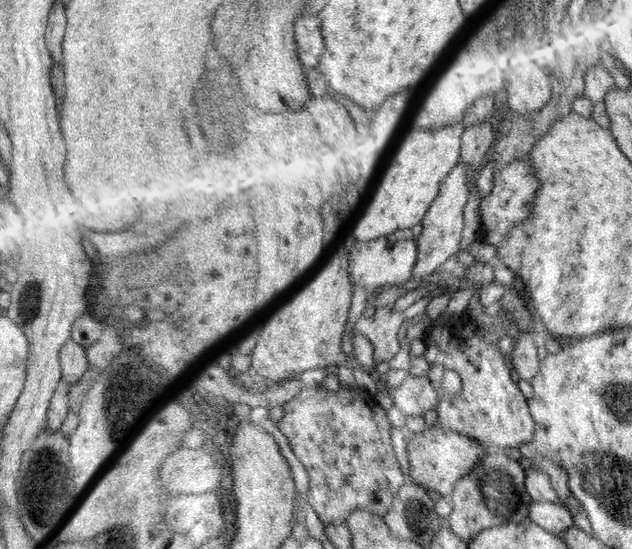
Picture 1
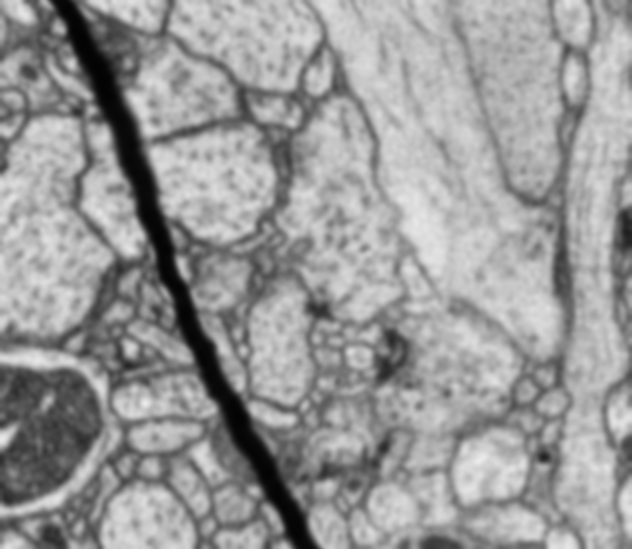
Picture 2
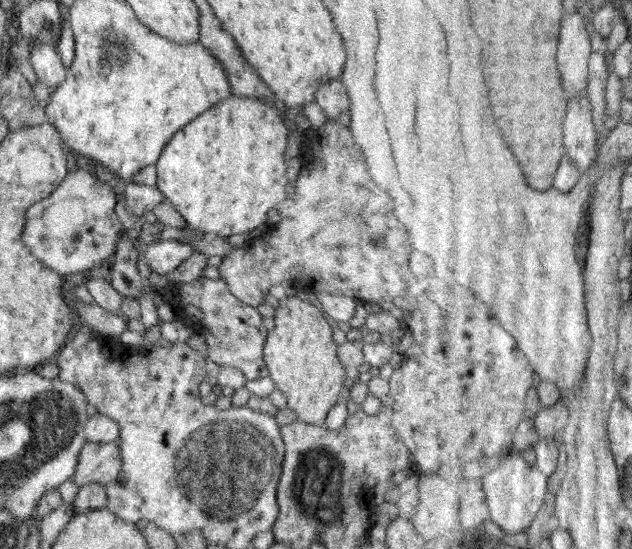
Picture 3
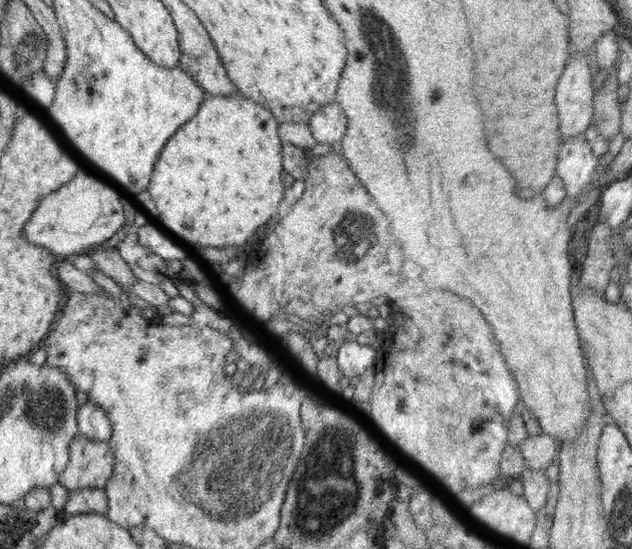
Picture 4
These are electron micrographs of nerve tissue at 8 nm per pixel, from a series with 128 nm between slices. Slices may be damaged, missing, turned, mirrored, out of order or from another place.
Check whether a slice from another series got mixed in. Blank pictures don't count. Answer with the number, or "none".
none

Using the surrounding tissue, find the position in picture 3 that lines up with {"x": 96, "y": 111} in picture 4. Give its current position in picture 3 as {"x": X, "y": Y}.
{"x": 113, "y": 95}

